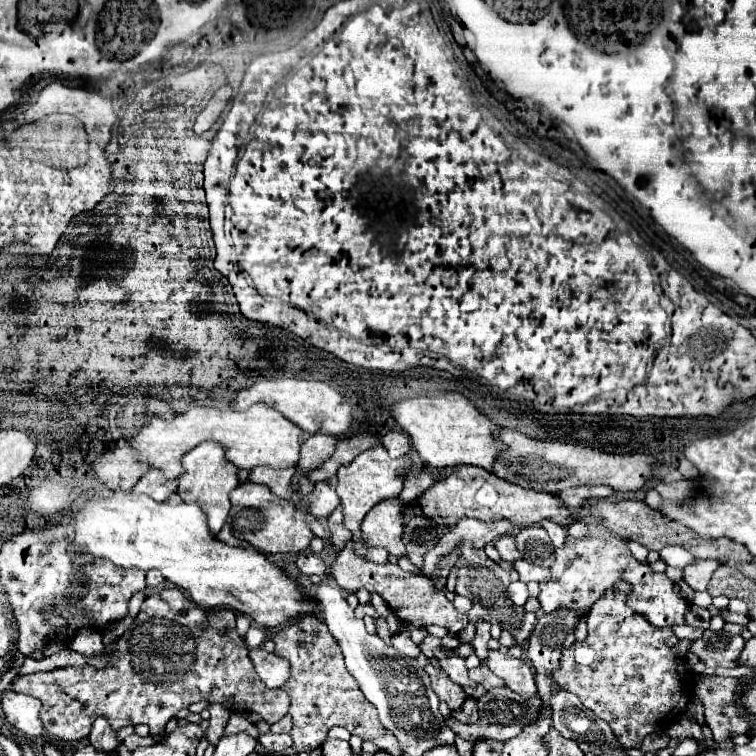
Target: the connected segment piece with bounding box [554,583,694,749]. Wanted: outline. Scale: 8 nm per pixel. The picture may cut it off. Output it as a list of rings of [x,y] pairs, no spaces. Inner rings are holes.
[[[616,583],[614,589],[610,589],[592,605],[590,613],[586,615],[588,637],[562,651],[560,667],[554,671],[554,681],[564,691],[574,693],[584,707],[606,721],[622,747],[638,749],[646,735],[666,731],[686,711],[694,697],[694,675],[684,667],[682,659],[672,653],[672,647],[678,643],[672,629],[654,627],[644,615],[632,611],[626,605],[628,593],[630,583]]]

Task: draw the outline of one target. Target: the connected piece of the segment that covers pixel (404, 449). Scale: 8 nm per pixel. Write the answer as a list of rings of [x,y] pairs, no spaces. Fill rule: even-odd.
[[[390,431],[382,437],[382,445],[386,447],[390,457],[402,457],[406,453],[410,453],[410,439],[406,433],[402,431]]]

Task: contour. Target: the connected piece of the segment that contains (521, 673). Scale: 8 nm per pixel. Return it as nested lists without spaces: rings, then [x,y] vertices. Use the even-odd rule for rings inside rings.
[[[490,650],[486,659],[486,665],[514,693],[518,693],[518,695],[522,695],[526,699],[536,695],[534,671],[524,659],[512,659],[512,656],[499,650]]]

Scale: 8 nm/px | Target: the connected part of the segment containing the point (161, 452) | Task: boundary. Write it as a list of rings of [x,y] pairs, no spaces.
[[[258,403],[248,411],[240,413],[234,409],[216,407],[192,407],[174,419],[152,419],[148,427],[142,427],[128,445],[138,453],[138,461],[148,463],[152,469],[160,469],[166,479],[176,479],[182,475],[182,455],[204,441],[218,441],[228,447],[228,461],[238,469],[254,469],[258,465],[270,465],[274,469],[296,467],[300,457],[300,445],[304,441],[304,431],[290,423],[282,413]]]

